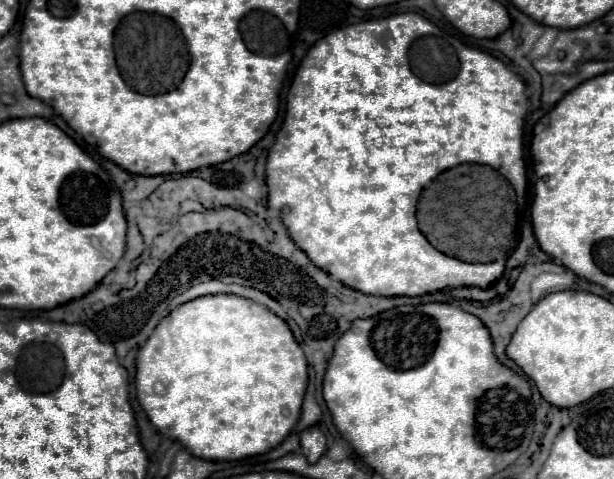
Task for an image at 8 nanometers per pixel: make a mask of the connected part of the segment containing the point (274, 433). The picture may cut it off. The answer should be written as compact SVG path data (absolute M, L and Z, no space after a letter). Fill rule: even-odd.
M235 294L201 296L165 316L139 348L135 388L153 426L181 442L193 456L241 460L277 448L297 424L307 388L307 360L287 322L269 308ZM155 384L163 386L163 394L155 392Z

